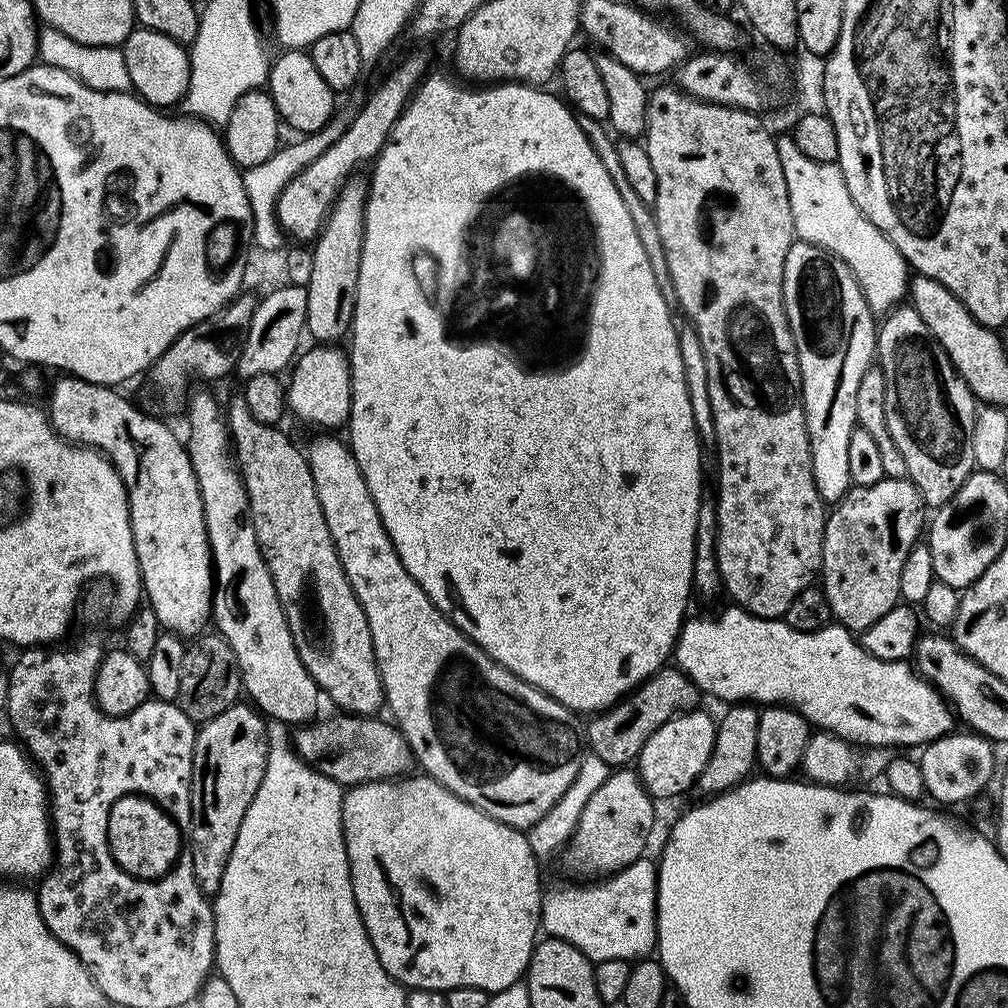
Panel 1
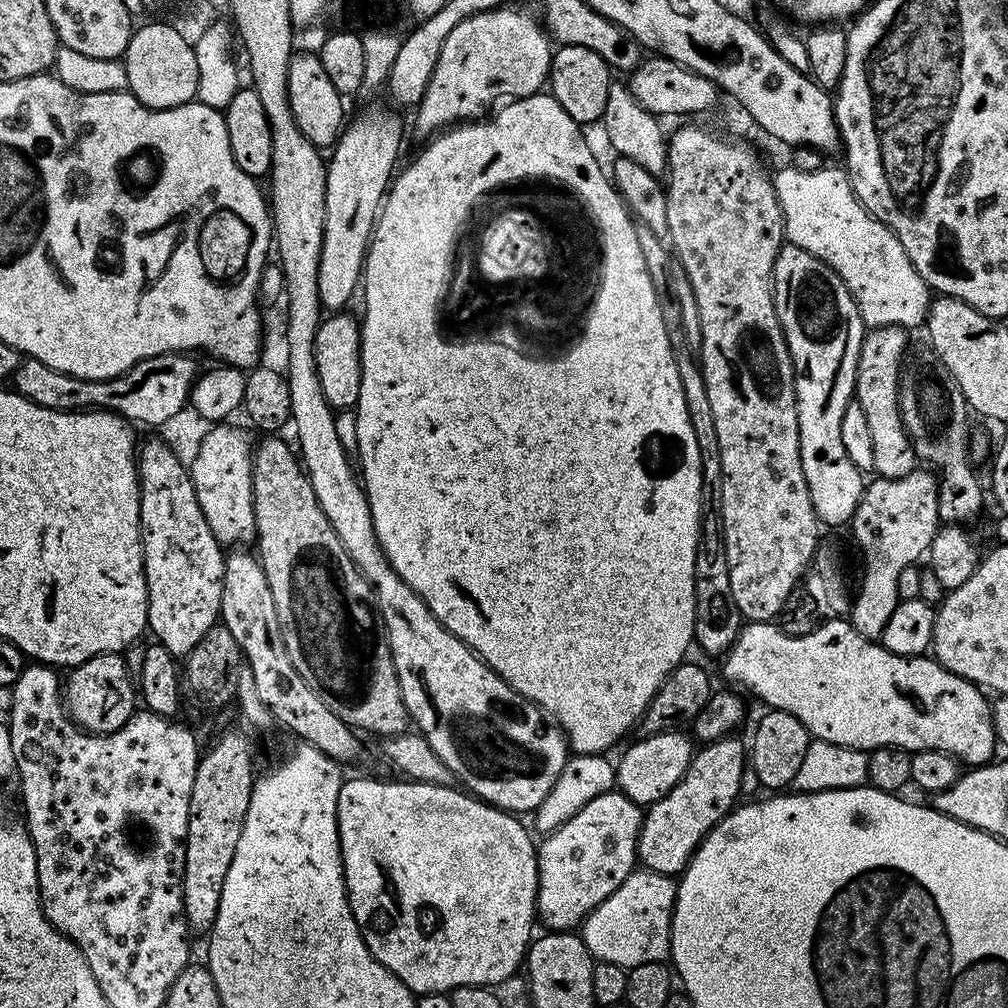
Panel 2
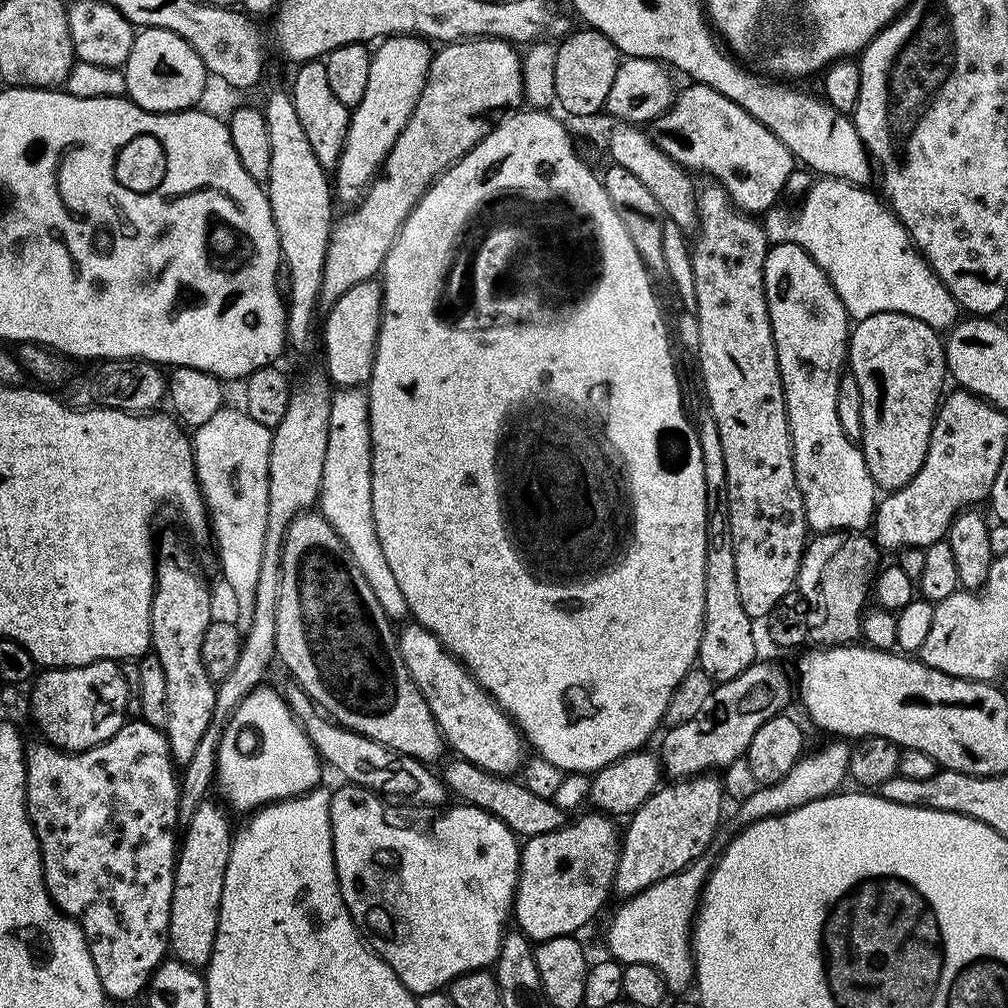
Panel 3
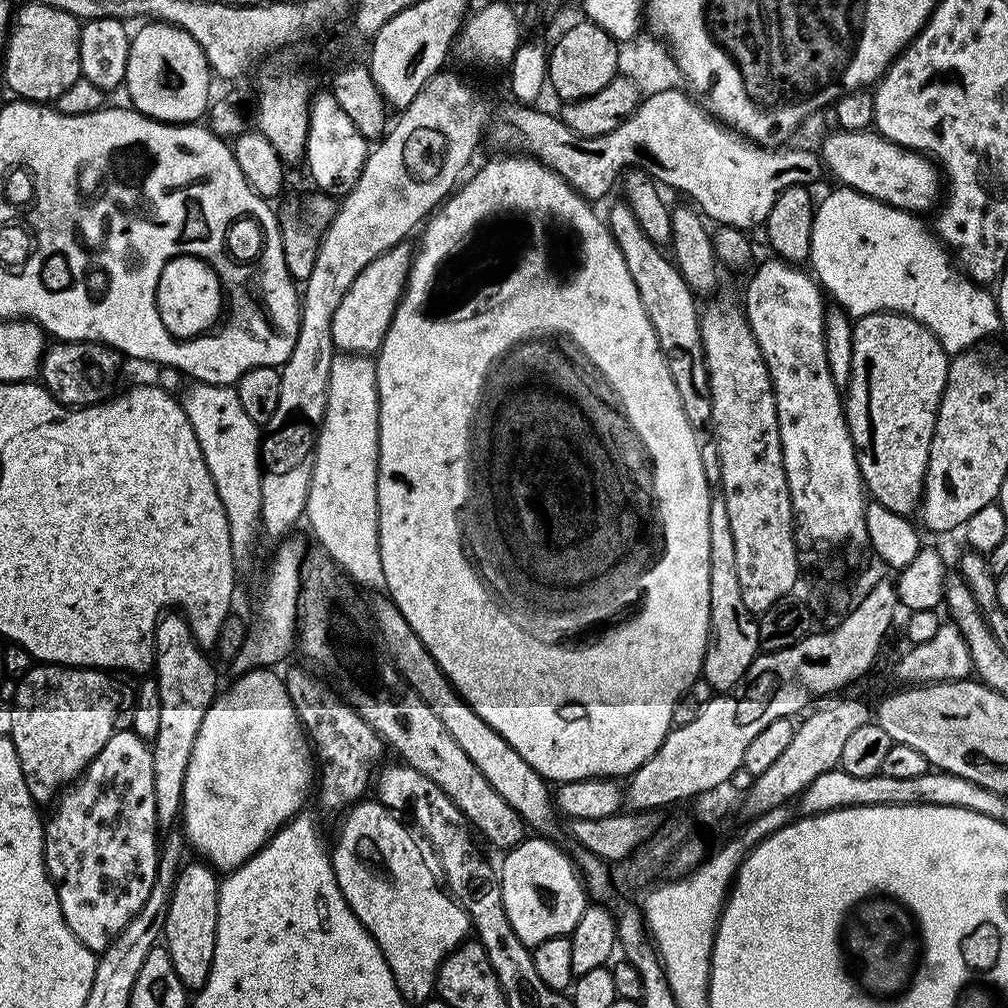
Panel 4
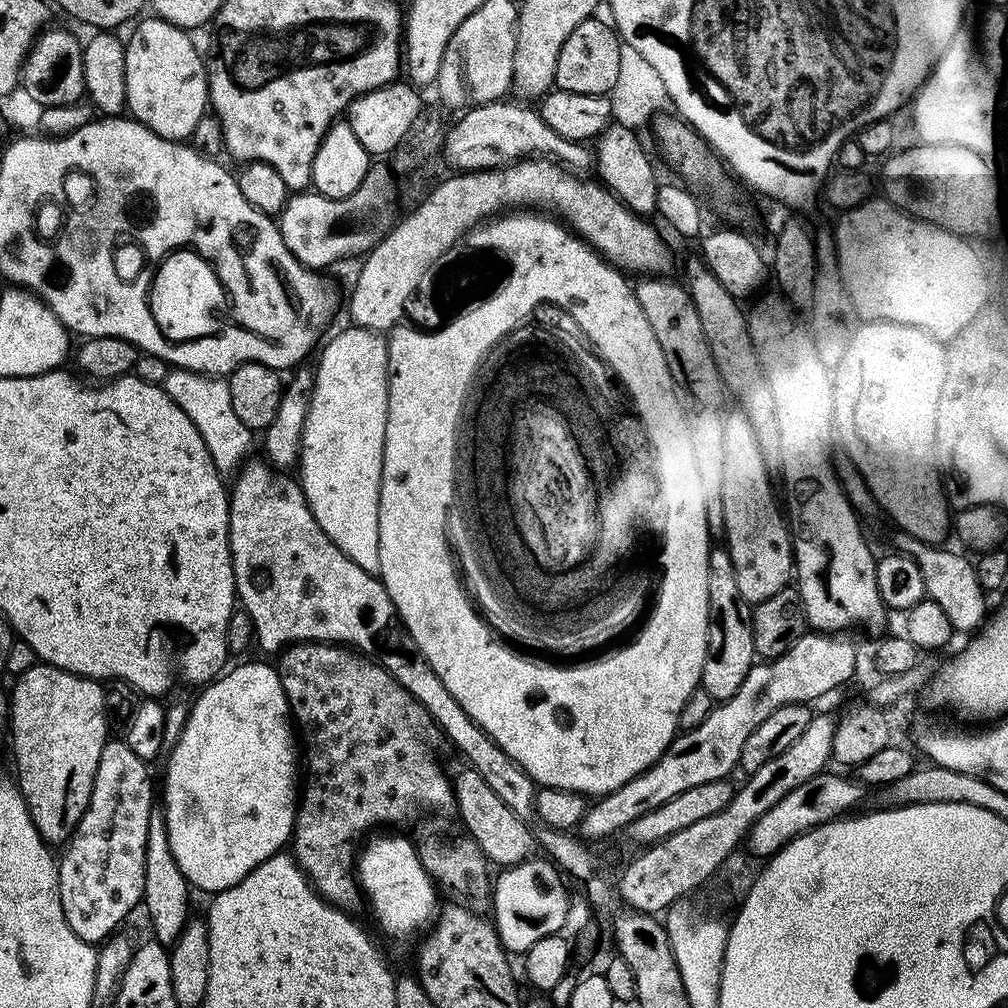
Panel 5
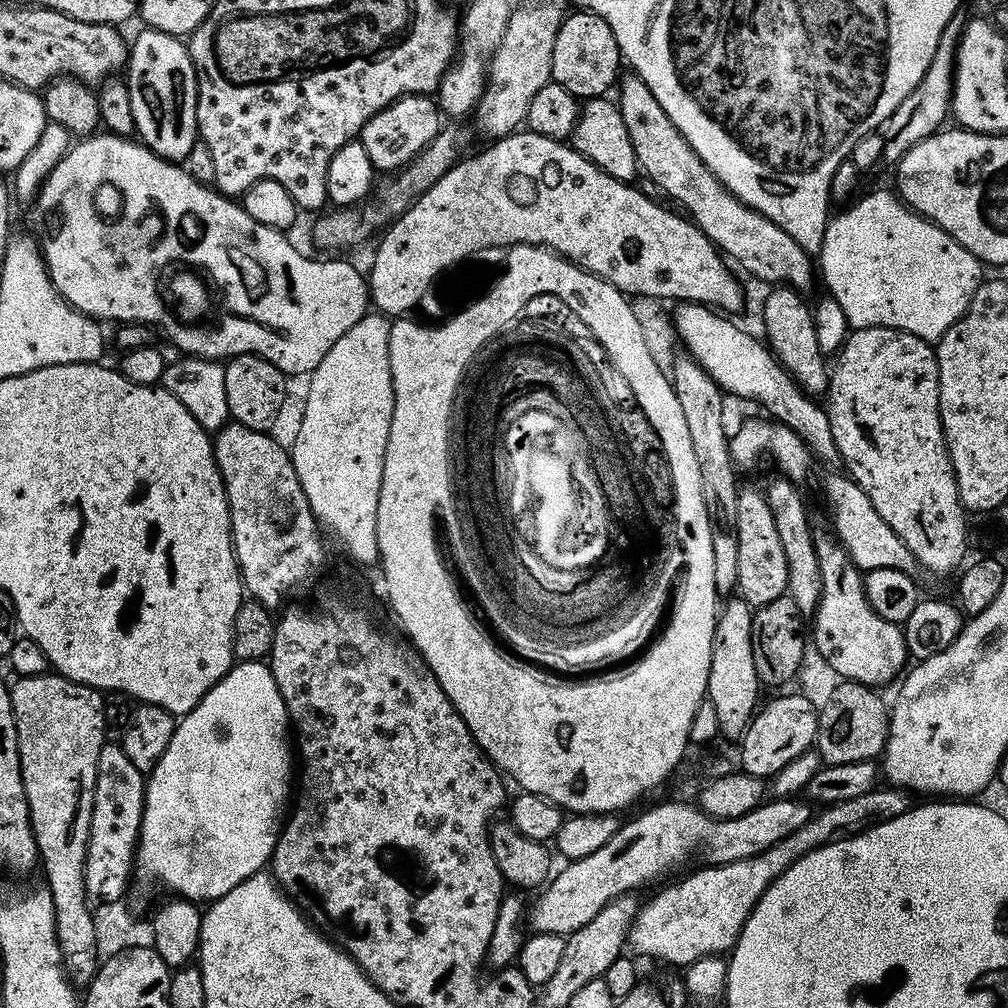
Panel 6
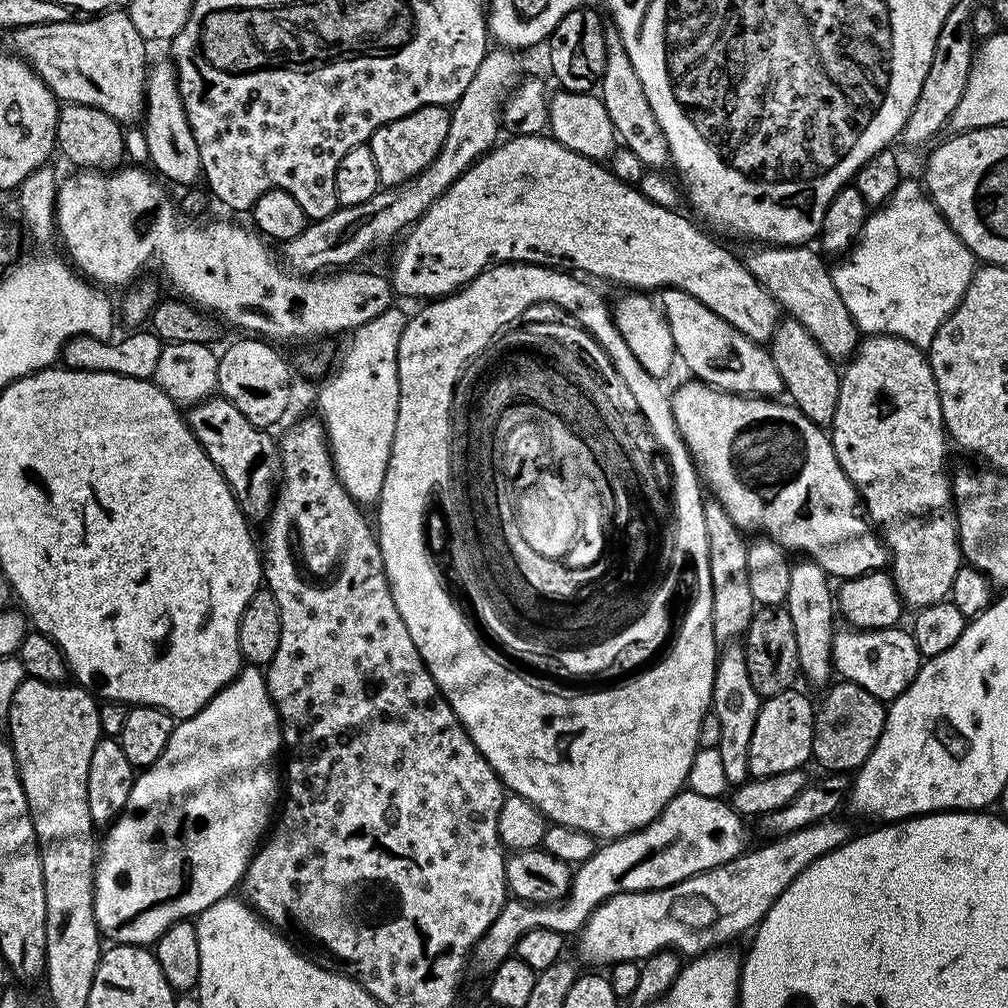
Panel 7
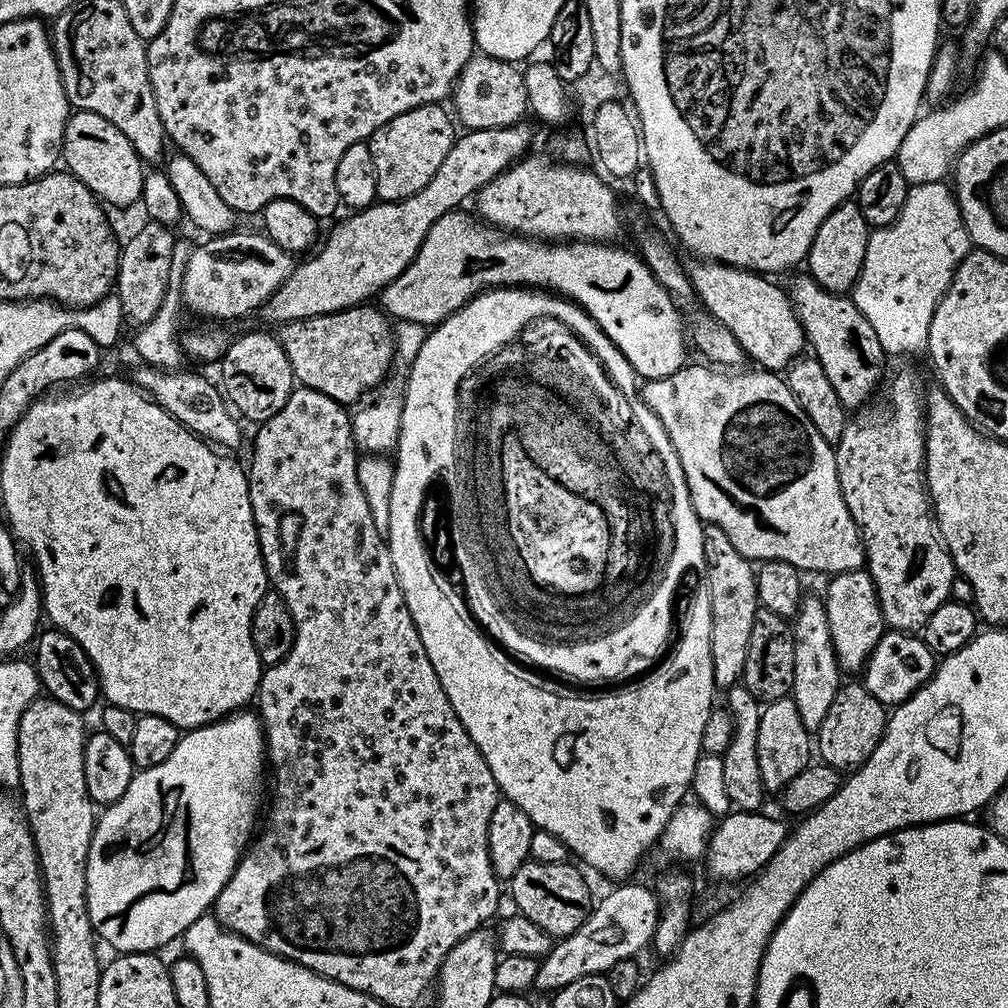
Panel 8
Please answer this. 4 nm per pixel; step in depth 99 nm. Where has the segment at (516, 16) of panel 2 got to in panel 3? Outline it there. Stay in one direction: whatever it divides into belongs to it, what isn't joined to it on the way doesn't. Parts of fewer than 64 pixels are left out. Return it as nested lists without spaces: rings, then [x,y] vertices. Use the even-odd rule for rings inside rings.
[[[481,36],[475,40],[456,40],[452,44],[443,45],[433,55],[432,65],[428,68],[428,77],[422,86],[422,94],[414,106],[414,114],[410,114],[402,134],[398,134],[398,142],[394,142],[390,154],[384,159],[380,175],[373,180],[368,191],[349,211],[353,212],[335,221],[326,250],[324,281],[320,287],[321,301],[331,302],[342,298],[342,294],[346,294],[350,286],[358,286],[358,282],[373,279],[383,269],[384,259],[390,246],[394,246],[410,210],[414,210],[422,194],[426,194],[430,185],[448,167],[457,164],[473,146],[482,142],[487,132],[492,131],[494,121],[497,119],[496,112],[503,113],[504,107],[508,107],[508,110],[519,109],[523,99],[521,53],[509,41]]]

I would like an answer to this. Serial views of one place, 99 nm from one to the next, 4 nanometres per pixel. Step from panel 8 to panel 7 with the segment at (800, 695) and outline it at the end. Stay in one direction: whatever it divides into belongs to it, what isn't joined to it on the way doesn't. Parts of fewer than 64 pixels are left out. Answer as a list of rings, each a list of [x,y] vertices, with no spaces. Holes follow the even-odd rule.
[[[807,558],[797,560],[800,561],[795,561],[790,570],[790,587],[784,604],[790,614],[790,623],[794,626],[794,643],[798,645],[800,676],[808,679],[812,684],[827,685],[834,676],[832,635],[838,630],[834,584],[828,572],[822,570],[822,566],[818,566],[813,560]]]

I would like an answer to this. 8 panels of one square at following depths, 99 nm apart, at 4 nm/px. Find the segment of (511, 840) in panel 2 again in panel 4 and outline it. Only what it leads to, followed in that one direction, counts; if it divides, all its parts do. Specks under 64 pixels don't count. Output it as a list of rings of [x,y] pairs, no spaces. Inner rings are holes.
[[[361,799],[343,813],[344,825],[340,828],[336,849],[333,847],[330,852],[336,885],[342,890],[358,922],[362,922],[362,926],[372,935],[374,942],[378,942],[394,974],[398,990],[409,1005],[420,1006],[424,1001],[433,999],[436,992],[436,976],[440,973],[442,962],[454,949],[469,939],[470,921],[467,912],[447,891],[442,890],[437,873],[428,869],[428,864],[416,845],[417,837],[412,837],[382,805],[375,804],[380,802],[368,799]]]

